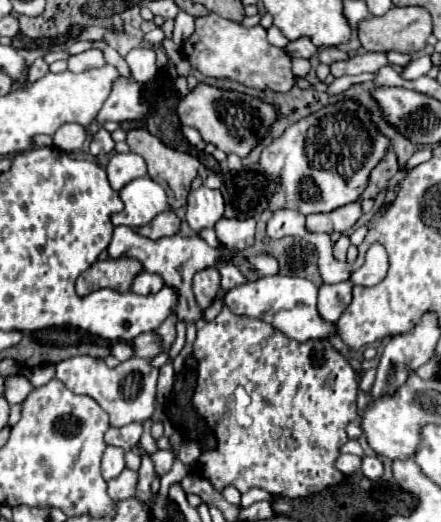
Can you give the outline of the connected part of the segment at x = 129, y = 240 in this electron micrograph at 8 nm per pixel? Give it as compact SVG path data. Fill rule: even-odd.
M116 227L114 229L114 235L112 235L112 241L108 245L108 257L110 259L118 259L118 257L124 257L124 255L126 257L132 257L132 259L138 259L148 273L160 273L166 285L178 289L180 301L178 301L178 307L176 307L176 317L180 321L184 321L184 323L198 321L202 317L200 315L200 307L198 307L198 303L194 299L194 293L192 293L192 277L194 277L194 271L212 267L212 265L216 265L218 259L226 259L228 257L226 251L212 249L200 237L174 235L174 237L152 241L152 239L146 239L146 237L138 235L138 231L134 231L130 227Z

